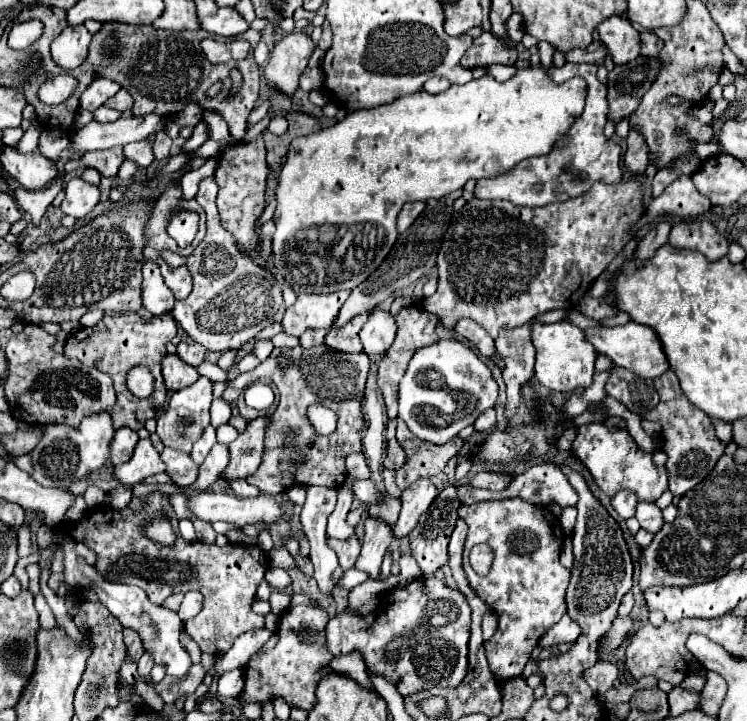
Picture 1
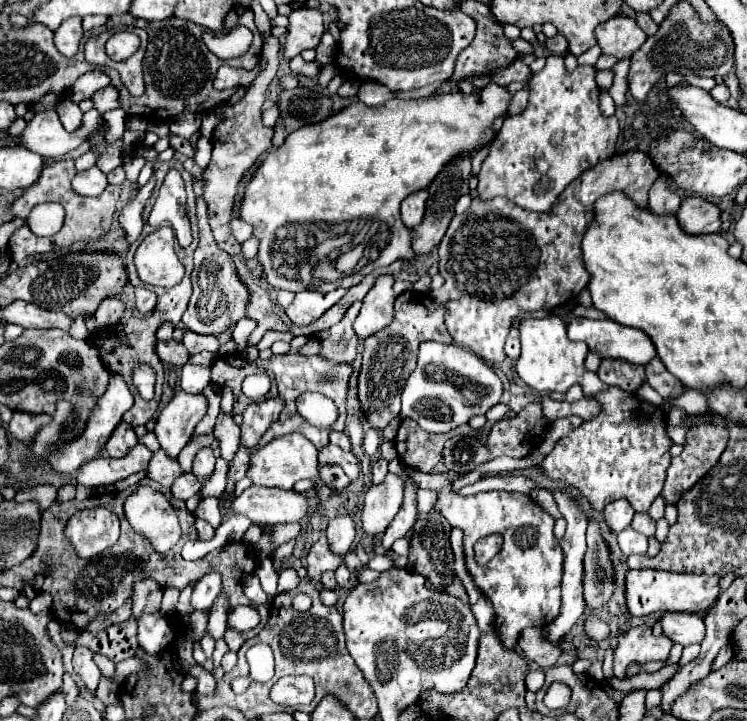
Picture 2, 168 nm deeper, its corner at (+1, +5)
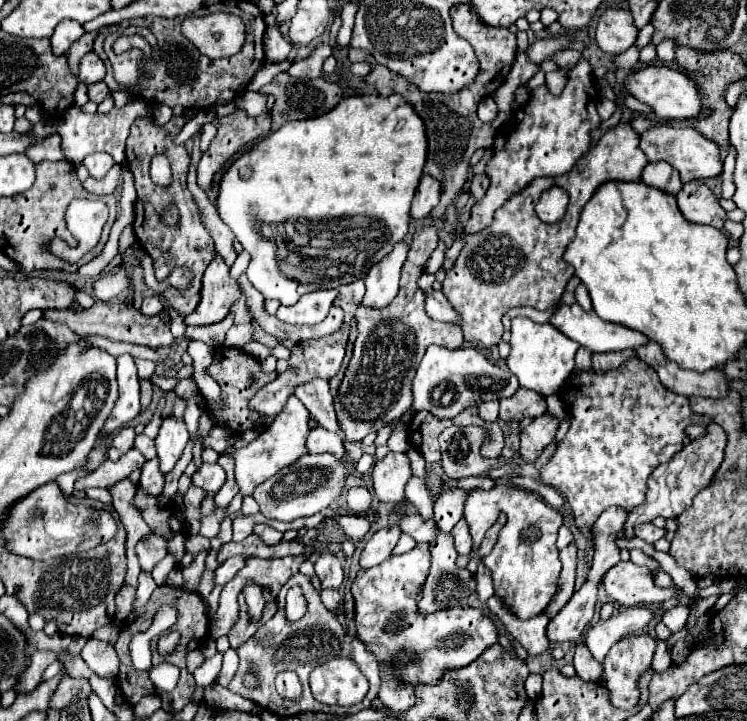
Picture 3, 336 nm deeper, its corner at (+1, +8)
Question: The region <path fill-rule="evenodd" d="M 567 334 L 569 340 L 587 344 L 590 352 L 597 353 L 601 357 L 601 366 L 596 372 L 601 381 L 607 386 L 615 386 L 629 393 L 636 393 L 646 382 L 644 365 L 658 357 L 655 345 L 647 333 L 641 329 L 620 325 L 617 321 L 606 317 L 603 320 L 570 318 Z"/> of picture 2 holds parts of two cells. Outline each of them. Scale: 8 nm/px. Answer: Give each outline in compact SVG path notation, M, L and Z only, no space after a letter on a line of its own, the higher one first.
M606 317L603 320L570 318L567 334L569 340L587 344L590 352L597 353L602 360L623 360L631 365L644 366L655 357L658 357L655 345L647 333L644 333L641 329L620 325L617 321Z
M603 359L596 373L607 386L633 394L646 382L644 366L631 365L623 360Z

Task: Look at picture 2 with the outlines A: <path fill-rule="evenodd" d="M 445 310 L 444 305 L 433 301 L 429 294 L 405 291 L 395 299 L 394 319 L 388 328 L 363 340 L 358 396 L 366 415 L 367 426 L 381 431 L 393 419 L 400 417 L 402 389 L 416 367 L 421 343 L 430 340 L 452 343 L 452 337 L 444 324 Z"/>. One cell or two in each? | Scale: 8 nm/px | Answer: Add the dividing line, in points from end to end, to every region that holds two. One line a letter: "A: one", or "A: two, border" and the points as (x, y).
A: one

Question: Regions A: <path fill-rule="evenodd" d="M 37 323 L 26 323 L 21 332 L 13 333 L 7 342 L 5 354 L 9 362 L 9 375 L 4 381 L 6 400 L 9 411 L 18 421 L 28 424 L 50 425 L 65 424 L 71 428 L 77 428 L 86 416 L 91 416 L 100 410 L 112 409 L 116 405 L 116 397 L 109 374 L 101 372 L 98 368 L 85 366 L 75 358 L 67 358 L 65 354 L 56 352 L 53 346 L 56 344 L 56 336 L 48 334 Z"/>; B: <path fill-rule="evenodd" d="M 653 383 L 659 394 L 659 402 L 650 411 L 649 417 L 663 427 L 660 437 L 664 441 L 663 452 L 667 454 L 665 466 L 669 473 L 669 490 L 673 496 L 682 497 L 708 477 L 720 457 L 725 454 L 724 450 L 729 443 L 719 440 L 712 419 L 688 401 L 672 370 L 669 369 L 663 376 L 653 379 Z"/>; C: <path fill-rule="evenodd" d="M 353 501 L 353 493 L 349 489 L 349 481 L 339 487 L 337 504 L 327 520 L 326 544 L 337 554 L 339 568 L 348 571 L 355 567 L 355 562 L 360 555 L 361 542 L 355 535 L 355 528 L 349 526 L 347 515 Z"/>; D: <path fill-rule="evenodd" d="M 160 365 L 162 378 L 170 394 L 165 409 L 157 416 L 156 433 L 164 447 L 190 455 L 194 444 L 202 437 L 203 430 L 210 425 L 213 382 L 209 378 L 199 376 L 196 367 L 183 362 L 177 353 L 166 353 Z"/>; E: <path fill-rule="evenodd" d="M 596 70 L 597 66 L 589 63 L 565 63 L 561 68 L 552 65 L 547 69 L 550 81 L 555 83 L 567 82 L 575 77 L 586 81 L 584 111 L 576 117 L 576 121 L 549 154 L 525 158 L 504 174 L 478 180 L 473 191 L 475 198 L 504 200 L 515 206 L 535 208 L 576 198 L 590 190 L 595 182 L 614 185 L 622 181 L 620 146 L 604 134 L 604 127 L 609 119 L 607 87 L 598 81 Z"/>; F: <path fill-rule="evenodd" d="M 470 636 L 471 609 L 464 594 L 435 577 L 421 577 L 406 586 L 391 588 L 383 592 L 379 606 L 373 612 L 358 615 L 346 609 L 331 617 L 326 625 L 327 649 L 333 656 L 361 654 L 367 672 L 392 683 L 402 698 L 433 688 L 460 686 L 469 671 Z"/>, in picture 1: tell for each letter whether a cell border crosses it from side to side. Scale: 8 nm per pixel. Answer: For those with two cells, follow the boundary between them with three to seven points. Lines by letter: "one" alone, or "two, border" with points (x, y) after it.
A: one
B: one
C: two, border (355, 535), (345, 540), (327, 537)
D: two, border (199, 376), (191, 384), (169, 392)
E: one
F: one

